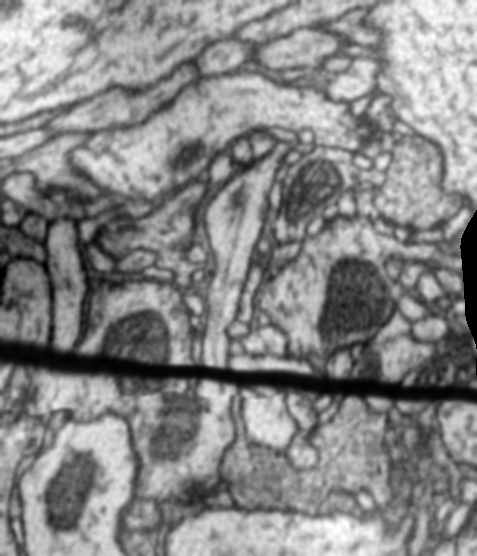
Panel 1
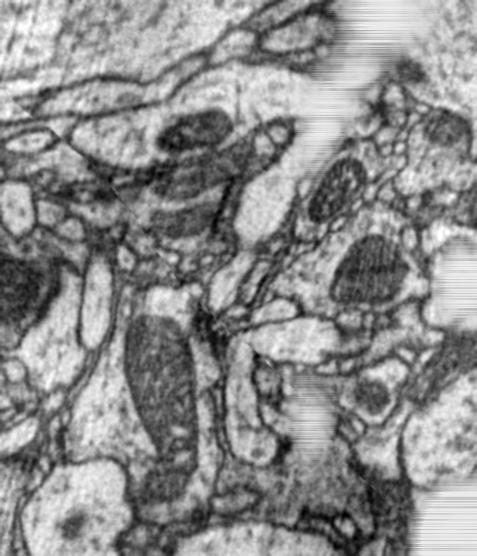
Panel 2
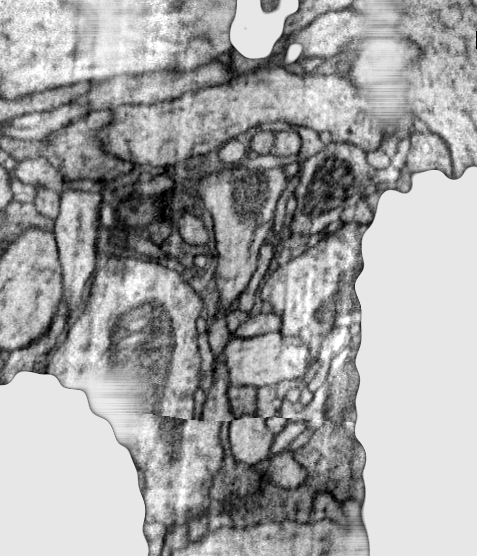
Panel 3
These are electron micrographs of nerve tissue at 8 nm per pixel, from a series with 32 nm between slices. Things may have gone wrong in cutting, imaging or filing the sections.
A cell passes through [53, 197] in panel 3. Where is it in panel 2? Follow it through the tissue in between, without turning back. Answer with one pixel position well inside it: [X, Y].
[72, 228]

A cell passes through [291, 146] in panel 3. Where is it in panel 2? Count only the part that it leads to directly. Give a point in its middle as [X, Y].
[279, 135]

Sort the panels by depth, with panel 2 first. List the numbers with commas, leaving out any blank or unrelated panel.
2, 1, 3

